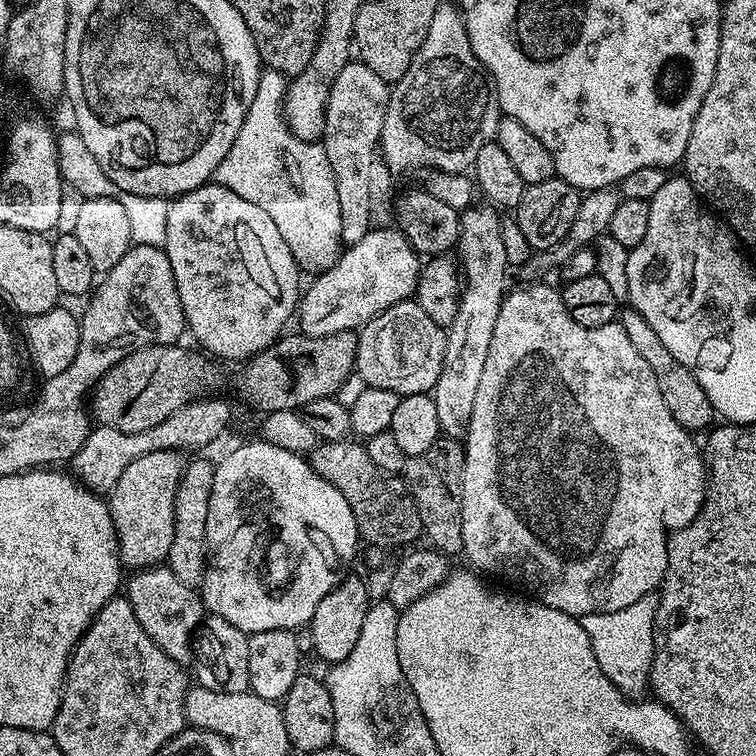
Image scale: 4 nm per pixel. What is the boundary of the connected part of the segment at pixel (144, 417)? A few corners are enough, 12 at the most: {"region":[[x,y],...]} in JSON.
{"region":[[179,343],[115,364],[90,393],[95,423],[150,430],[211,393],[213,361]]}

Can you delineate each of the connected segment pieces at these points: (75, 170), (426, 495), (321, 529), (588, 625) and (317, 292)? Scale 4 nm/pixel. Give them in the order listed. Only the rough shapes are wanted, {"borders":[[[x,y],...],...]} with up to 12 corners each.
{"borders":[[[74,130],[59,133],[60,176],[84,198],[115,196],[133,244],[163,248],[165,197],[117,192]],[[464,444],[407,457],[402,479],[437,552],[459,557]],[[301,453],[218,460],[205,609],[303,629],[361,543]],[[655,595],[579,617],[602,674],[641,699],[656,649]],[[399,227],[345,247],[298,301],[306,336],[351,332],[415,297]]]}

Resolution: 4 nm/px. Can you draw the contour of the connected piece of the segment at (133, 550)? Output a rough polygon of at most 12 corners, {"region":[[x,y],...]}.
{"region":[[183,451],[134,458],[107,497],[125,569],[174,542]]}

